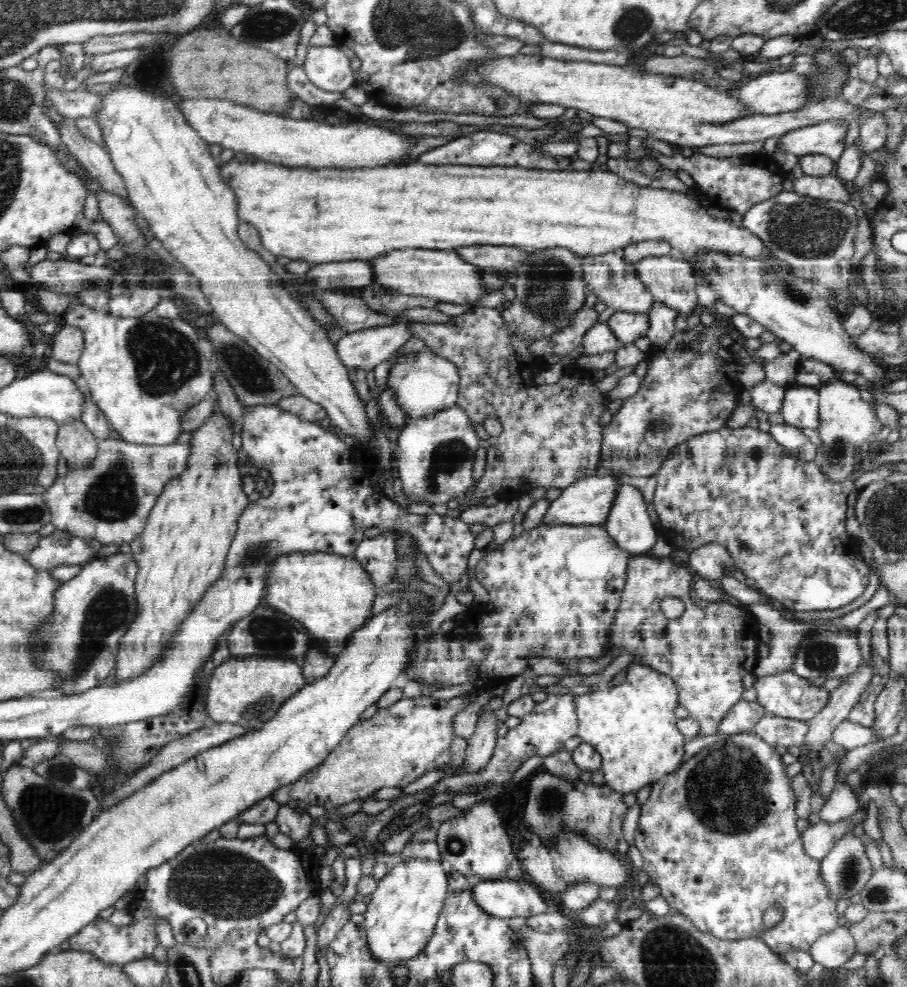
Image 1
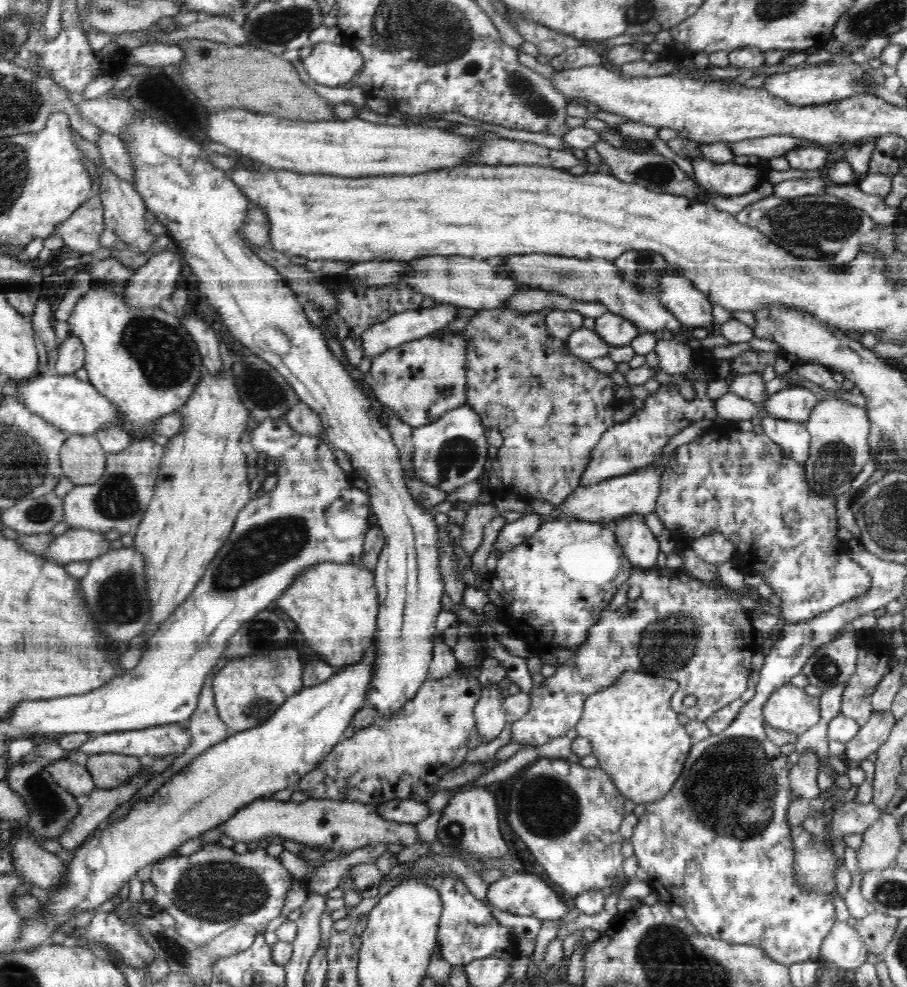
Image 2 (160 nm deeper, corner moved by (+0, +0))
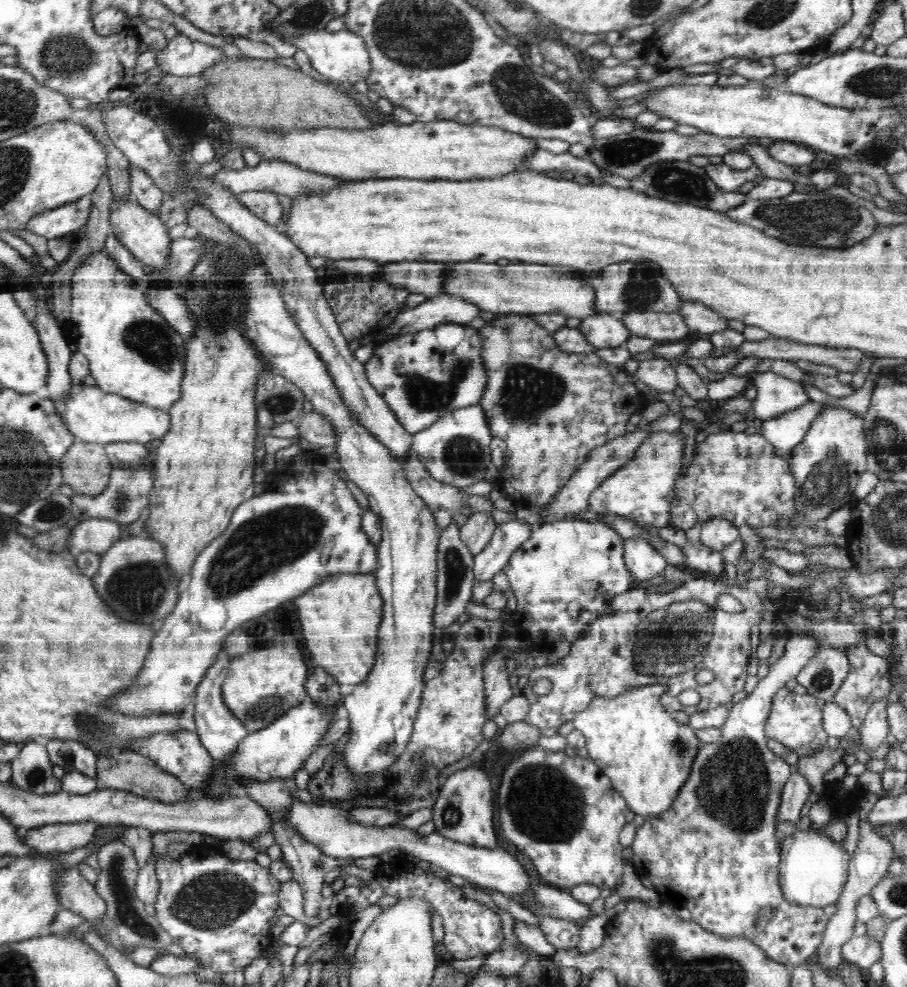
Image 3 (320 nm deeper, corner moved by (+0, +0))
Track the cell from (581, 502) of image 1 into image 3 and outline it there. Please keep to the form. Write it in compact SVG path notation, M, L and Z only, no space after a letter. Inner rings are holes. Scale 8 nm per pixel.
M665 431L652 433L648 440L644 440L644 444L640 444L640 448L636 448L636 456L628 464L624 464L591 493L588 510L598 515L622 515L635 520L639 525L670 527L672 502L677 488L676 480L681 476L683 468L683 448L679 431L672 434Z

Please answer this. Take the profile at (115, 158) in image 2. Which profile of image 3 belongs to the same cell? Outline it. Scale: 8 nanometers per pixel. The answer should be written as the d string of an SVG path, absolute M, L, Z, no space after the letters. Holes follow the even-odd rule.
M130 166L130 192L140 206L143 206L152 215L158 215L162 202L166 199L156 183L140 167Z

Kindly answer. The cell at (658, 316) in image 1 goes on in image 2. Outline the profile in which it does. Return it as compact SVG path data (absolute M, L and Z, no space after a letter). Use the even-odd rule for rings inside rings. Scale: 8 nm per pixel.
M658 330L651 332L657 339L655 352L659 358L659 366L671 375L690 372L694 368L692 363L692 349L684 343L678 343L673 337L674 330Z

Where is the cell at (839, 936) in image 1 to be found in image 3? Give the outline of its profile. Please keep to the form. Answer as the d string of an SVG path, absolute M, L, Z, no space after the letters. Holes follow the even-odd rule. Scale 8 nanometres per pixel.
M868 935L853 936L853 938L845 944L842 950L844 963L856 966L859 969L867 968L879 962L882 956L881 942L877 942Z

